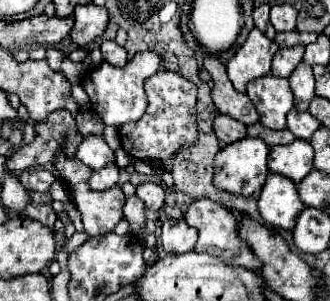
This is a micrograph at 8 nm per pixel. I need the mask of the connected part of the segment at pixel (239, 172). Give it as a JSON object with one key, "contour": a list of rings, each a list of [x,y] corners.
{"contour":[[[243,137],[215,155],[215,185],[241,195],[257,195],[269,175],[269,147],[263,139]]]}

